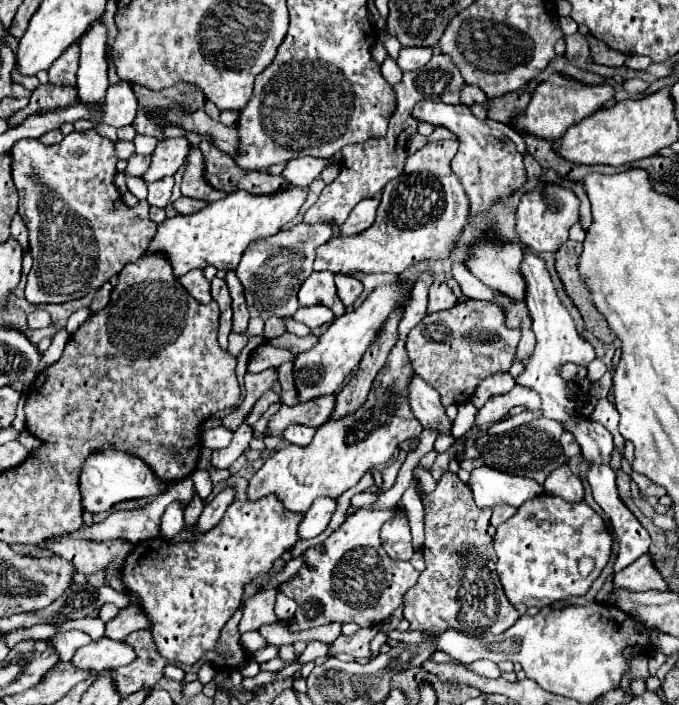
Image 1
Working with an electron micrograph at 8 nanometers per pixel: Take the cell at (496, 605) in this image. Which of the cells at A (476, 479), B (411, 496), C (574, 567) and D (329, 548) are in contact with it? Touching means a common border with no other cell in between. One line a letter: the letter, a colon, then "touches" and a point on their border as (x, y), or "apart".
A: touches (473, 499)
B: touches (424, 524)
C: touches (497, 574)
D: touches (411, 587)

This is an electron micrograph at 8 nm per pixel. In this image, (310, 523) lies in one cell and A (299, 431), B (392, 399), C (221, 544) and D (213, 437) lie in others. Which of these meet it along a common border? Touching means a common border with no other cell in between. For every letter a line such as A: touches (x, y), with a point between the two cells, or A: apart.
A: apart
B: touches (318, 498)
C: touches (296, 527)
D: apart

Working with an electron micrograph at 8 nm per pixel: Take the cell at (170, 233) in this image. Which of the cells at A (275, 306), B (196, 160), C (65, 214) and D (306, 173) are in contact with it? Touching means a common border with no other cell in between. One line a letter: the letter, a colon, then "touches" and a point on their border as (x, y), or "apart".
A: touches (251, 243)
B: touches (219, 199)
C: touches (151, 239)
D: touches (299, 186)

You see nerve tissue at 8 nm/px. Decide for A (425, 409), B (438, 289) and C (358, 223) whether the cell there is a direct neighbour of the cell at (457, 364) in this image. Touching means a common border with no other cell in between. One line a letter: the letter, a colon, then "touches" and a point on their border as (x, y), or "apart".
A: touches (431, 386)
B: touches (443, 309)
C: apart

